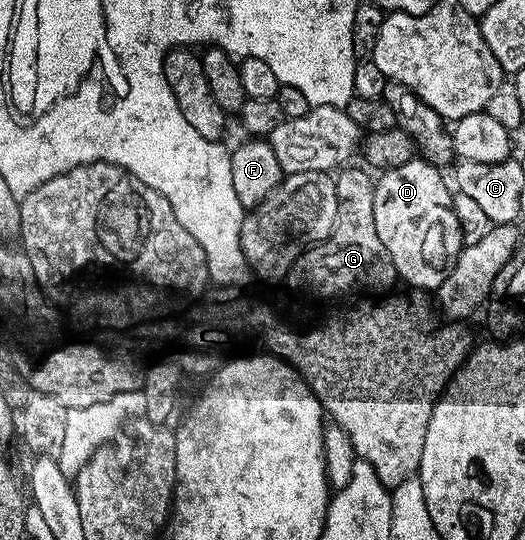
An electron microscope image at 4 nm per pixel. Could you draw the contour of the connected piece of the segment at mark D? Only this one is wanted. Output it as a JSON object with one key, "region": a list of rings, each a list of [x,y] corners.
{"region":[[[414,158],[401,166],[382,171],[373,185],[375,234],[391,258],[398,277],[413,288],[435,290],[445,281],[445,273],[463,247],[463,225],[453,213],[453,192],[445,185],[439,168],[424,158]]]}

